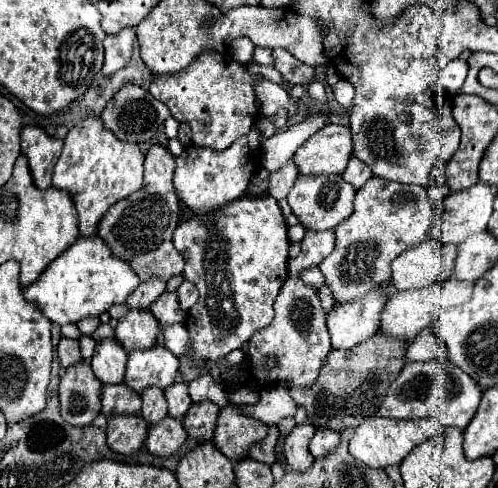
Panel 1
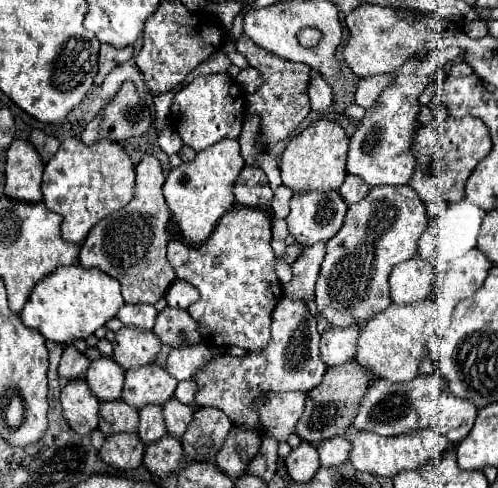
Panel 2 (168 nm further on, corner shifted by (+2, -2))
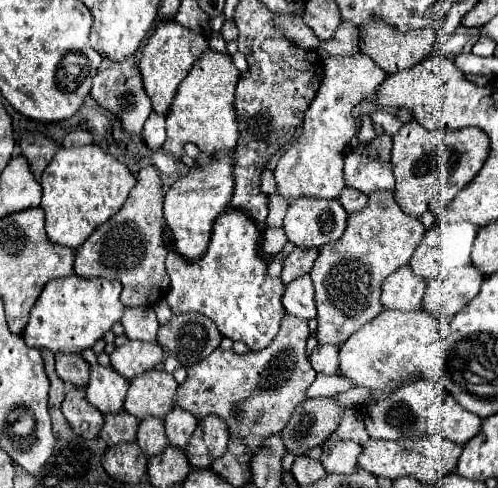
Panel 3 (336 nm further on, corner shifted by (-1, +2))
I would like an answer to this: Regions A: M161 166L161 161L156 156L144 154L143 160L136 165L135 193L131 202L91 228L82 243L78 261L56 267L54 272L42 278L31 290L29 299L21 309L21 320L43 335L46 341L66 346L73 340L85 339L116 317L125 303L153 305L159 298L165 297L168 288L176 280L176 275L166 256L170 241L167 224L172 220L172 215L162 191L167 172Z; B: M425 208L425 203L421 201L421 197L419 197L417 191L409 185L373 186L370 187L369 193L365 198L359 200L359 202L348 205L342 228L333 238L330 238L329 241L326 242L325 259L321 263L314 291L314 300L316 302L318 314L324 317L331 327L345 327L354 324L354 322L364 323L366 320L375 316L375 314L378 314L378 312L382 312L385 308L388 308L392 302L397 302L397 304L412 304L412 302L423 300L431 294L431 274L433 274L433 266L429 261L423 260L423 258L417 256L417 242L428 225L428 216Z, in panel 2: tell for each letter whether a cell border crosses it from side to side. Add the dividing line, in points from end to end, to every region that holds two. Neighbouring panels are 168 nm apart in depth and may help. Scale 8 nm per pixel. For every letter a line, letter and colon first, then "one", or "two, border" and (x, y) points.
A: two, border (78, 260), (85, 267), (98, 267), (114, 277), (120, 284), (122, 298), (125, 302)
B: two, border (416, 255), (412, 255), (399, 262), (390, 271), (388, 286), (392, 301)

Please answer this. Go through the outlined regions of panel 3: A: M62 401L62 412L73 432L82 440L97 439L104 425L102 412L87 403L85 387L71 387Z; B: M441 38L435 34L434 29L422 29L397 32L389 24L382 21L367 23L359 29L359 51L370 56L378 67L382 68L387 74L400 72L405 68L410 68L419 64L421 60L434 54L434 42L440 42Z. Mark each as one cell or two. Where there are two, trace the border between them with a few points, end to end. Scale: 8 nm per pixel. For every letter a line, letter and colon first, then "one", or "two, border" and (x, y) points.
A: one
B: one

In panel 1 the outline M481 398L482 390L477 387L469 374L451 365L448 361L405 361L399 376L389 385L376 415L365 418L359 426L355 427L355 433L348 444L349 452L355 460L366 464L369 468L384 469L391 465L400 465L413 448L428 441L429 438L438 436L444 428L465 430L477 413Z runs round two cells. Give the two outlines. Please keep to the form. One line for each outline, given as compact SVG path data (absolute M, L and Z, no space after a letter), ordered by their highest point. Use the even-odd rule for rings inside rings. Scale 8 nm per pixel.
M439 360L406 362L401 372L389 385L376 416L392 420L411 420L435 417L444 428L465 430L477 413L482 390L475 381L460 368L448 361Z
M369 416L355 427L355 433L349 440L348 449L358 462L366 464L369 468L387 468L391 465L400 465L406 456L429 438L441 434L443 425L435 417L411 420L392 420L382 416Z

